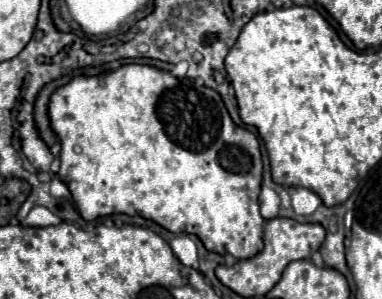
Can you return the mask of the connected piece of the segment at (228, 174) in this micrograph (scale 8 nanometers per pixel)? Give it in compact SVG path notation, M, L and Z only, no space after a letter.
M124 64L118 70L110 70L106 74L98 76L76 76L68 84L60 86L48 102L48 118L50 118L50 128L56 134L60 142L60 170L58 176L66 182L66 186L72 192L74 204L84 220L94 220L98 216L108 216L108 214L128 214L128 216L144 216L148 220L154 220L162 228L180 234L196 234L206 250L218 252L218 254L232 254L236 260L252 258L256 252L262 248L262 230L264 230L264 218L260 216L260 204L258 204L258 194L260 194L260 184L262 184L262 156L260 156L260 144L258 138L246 130L240 128L232 122L222 96L208 88L198 84L196 80L190 78L176 78L170 72L158 70L148 64Z

